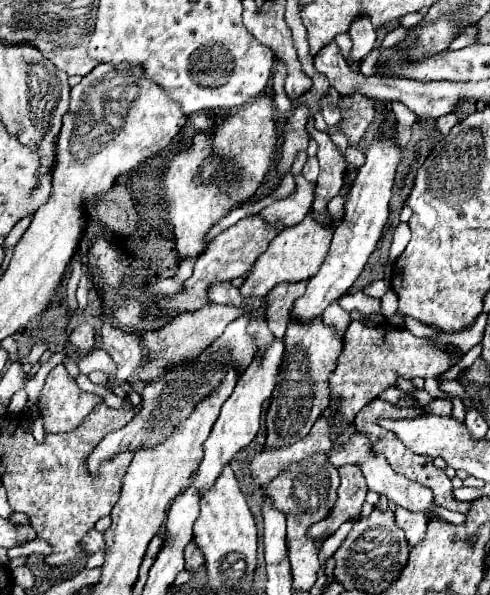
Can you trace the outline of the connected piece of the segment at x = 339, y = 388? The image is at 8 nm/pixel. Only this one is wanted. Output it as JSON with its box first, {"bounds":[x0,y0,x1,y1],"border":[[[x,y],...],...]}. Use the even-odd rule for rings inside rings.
{"bounds":[330,321,454,427],"border":[[[352,321],[344,335],[344,349],[338,359],[336,371],[330,375],[330,401],[340,397],[340,413],[336,423],[346,427],[356,413],[376,399],[388,387],[396,387],[398,377],[408,381],[420,377],[440,377],[454,365],[454,353],[450,347],[436,347],[428,339],[414,337],[408,329],[400,329],[390,323],[380,323],[376,327],[364,325],[364,321]]]}

